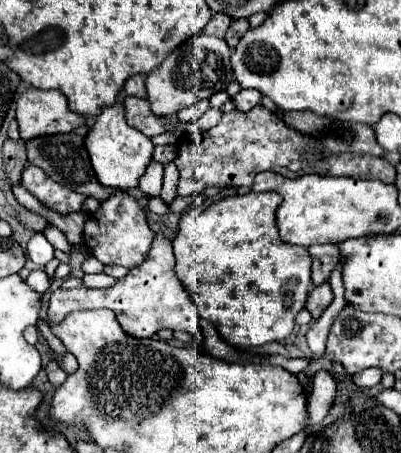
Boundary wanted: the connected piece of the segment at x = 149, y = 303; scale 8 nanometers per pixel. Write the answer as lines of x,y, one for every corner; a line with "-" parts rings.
155,236
153,246
149,250
149,258
141,266
133,268
125,278
117,280
115,286
101,288
101,290
87,288
87,286
55,290
51,294
47,320
49,320
49,324
57,324
69,312
85,310
85,308
113,310
117,314
121,328
135,338
151,338
161,328
181,330
195,338
200,330
201,318
197,316
197,310
195,310
185,286
181,286
181,280
175,274
175,256
171,252
171,242
163,236

